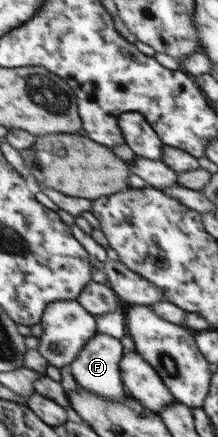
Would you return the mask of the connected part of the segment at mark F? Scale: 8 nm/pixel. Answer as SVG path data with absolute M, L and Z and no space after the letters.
M96 333L69 364L71 374L76 383L86 390L111 401L121 401L124 397L128 398L119 367L123 354L124 349L119 338L114 338L109 334Z

